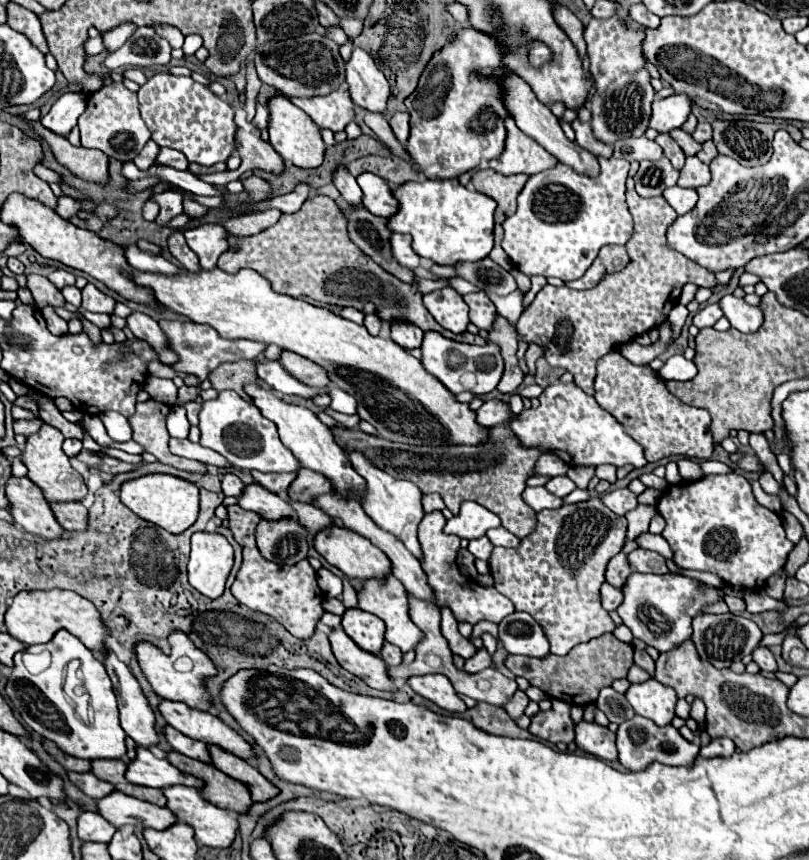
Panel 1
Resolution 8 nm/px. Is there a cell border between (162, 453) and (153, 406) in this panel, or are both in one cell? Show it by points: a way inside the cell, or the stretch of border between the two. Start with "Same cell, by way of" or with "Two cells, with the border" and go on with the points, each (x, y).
Same cell, by way of (153, 430)

